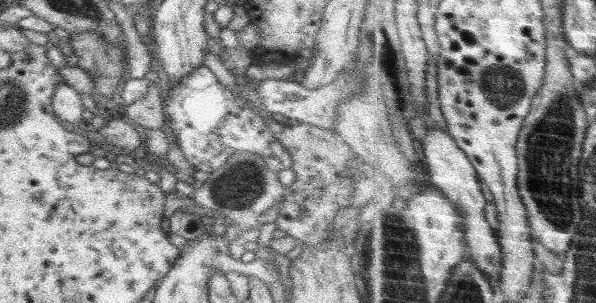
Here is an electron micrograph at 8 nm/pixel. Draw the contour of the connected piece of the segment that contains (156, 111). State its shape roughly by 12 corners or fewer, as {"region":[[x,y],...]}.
{"region":[[160,87],[125,105],[126,119],[146,129],[166,126]]}

